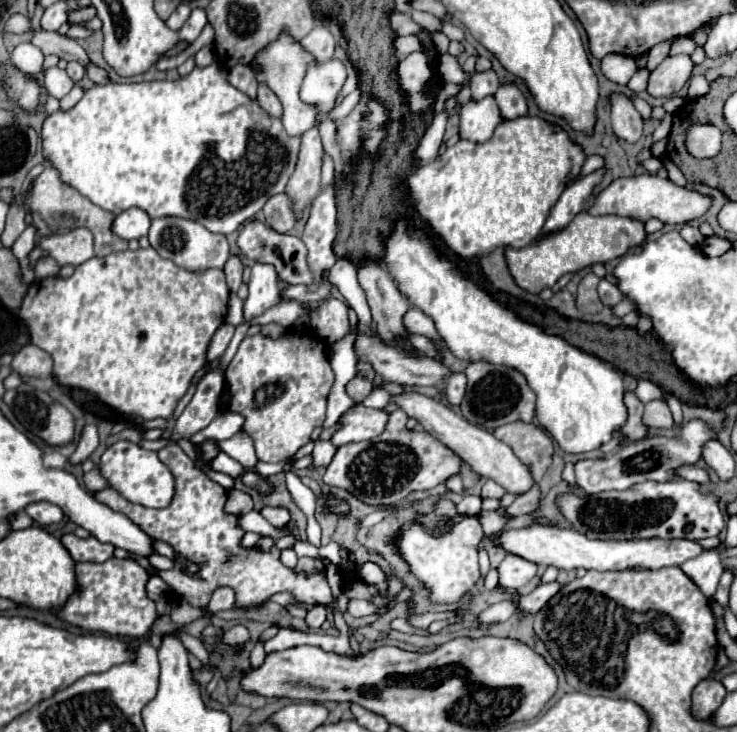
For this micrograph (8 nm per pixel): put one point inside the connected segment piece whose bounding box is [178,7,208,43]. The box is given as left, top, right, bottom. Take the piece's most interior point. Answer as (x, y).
(197, 21)

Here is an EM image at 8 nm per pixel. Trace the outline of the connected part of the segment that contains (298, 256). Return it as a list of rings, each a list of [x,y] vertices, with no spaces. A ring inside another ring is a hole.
[[[252,219],[240,229],[236,245],[238,245],[240,257],[244,261],[248,261],[248,263],[262,261],[262,263],[274,265],[274,269],[278,273],[278,279],[286,285],[310,285],[310,281],[314,281],[314,275],[310,273],[310,267],[308,267],[308,261],[306,261],[306,245],[296,235],[278,233],[278,231],[270,229],[266,223],[262,223],[258,219]]]

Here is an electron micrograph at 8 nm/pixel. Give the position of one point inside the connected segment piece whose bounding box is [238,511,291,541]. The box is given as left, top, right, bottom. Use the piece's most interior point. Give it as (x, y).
(253, 522)

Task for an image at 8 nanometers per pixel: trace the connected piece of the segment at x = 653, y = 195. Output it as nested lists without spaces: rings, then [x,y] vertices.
[[[636,175],[636,177],[624,177],[624,179],[616,179],[612,181],[606,189],[602,189],[592,207],[588,209],[590,215],[618,215],[618,217],[634,217],[642,223],[646,223],[648,219],[656,217],[662,223],[670,223],[670,225],[686,225],[692,219],[698,219],[706,213],[706,209],[710,207],[710,199],[688,191],[686,187],[678,187],[674,185],[670,179],[660,179],[658,175]]]

